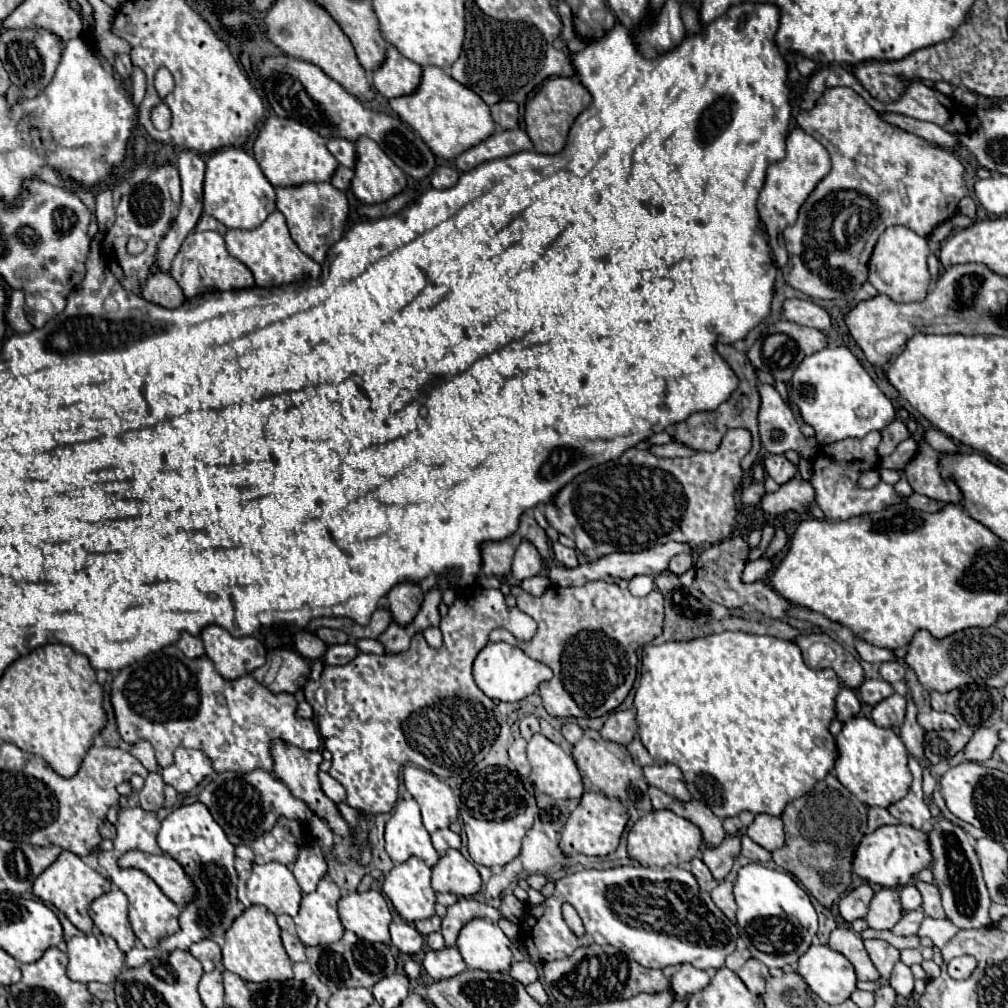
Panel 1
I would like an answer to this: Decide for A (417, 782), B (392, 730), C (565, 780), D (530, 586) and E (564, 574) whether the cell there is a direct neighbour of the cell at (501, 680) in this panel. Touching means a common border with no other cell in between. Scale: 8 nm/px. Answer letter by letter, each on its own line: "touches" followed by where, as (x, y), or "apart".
A: apart
B: touches (475, 681)
C: apart
D: apart
E: apart

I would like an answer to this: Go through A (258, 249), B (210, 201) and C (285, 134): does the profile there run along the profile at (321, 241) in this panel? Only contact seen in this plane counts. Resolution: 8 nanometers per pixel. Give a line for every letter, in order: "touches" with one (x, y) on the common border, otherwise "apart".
A: touches (294, 240)
B: touches (275, 197)
C: touches (302, 183)

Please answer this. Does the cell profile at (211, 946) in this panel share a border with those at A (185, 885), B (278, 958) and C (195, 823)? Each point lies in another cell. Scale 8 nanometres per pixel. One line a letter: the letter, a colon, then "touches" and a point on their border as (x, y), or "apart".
A: apart
B: touches (221, 956)
C: touches (202, 939)

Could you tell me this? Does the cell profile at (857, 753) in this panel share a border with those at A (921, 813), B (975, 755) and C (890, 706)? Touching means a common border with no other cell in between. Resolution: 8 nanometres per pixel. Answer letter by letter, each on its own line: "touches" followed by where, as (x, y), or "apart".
A: touches (908, 786)
B: apart
C: touches (881, 725)

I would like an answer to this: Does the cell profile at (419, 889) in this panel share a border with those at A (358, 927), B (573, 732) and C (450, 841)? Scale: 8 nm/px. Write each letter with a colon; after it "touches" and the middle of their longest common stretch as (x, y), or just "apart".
A: touches (383, 894)
B: apart
C: apart

